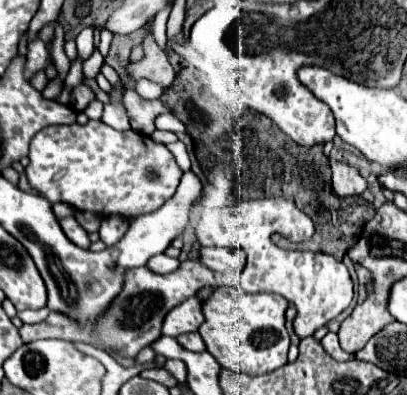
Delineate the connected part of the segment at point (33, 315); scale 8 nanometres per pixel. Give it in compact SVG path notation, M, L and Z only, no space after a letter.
M45 306L45 308L39 308L39 310L23 310L23 312L19 312L17 316L19 316L25 324L35 324L35 322L43 322L49 312L51 312L51 310Z

